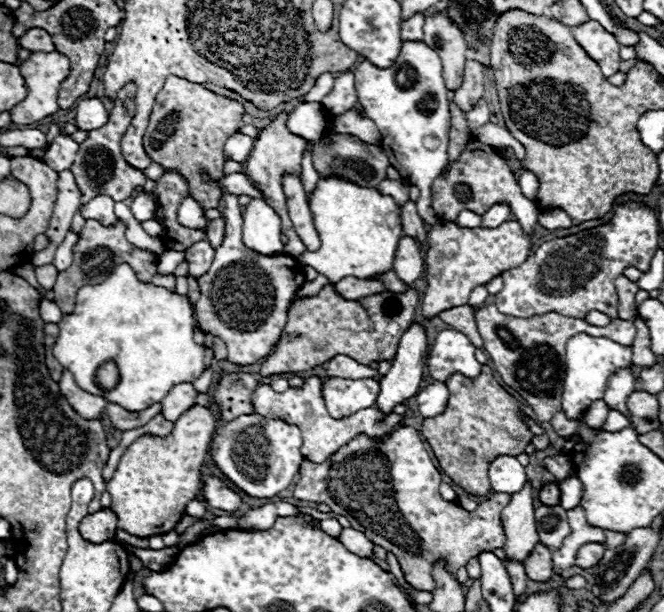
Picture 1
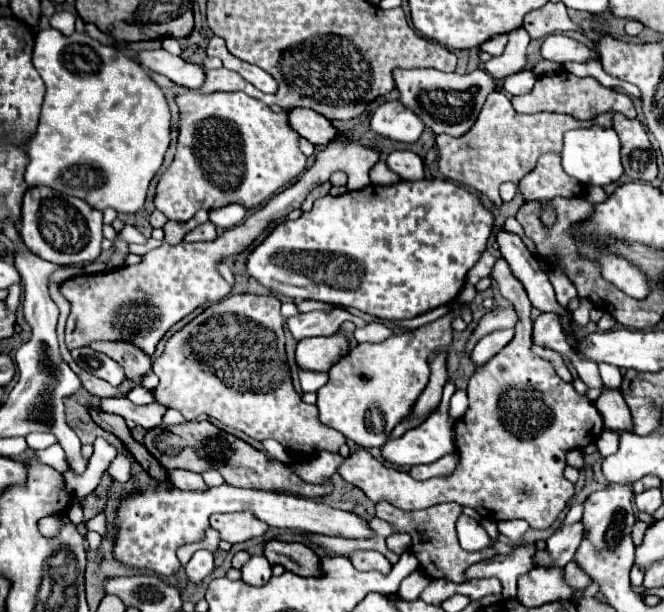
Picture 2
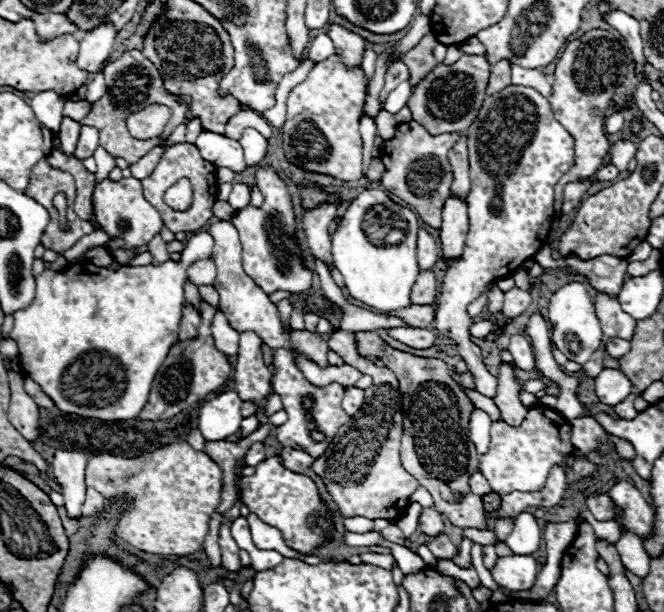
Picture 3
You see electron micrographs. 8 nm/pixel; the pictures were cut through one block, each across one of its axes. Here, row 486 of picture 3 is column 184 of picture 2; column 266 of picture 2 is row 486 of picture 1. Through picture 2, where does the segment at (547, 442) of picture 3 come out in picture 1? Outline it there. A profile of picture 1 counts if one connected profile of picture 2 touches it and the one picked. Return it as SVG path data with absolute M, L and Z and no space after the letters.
M498 456L488 470L490 486L494 492L514 494L520 492L526 484L524 466L514 456Z

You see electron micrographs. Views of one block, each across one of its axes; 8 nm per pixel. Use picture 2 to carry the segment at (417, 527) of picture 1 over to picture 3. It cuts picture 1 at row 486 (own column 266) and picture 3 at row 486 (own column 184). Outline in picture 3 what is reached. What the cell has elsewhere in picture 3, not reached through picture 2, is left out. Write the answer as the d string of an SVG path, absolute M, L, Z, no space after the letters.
M336 330L328 348L352 364L362 374L372 376L372 388L366 388L364 406L338 430L338 436L330 442L330 448L312 462L310 470L318 474L328 488L330 498L336 502L342 518L364 516L370 520L382 518L388 522L400 520L408 508L412 492L418 488L418 480L408 474L400 462L402 440L402 394L398 390L396 374L390 368L380 368L362 358L356 352L354 334Z

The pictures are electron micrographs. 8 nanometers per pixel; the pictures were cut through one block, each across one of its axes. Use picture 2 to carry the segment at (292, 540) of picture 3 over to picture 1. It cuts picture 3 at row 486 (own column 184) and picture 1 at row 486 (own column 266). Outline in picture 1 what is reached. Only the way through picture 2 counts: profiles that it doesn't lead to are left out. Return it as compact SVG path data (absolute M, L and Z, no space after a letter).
M214 476L204 478L200 494L202 494L202 498L208 506L220 508L220 510L226 510L226 512L234 512L242 502L240 496L234 490L230 490L224 482L220 482Z

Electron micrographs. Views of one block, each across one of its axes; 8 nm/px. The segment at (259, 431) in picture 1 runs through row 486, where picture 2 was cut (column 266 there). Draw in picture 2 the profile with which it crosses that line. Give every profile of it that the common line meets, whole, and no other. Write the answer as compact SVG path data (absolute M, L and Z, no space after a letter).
M400 180L390 186L366 186L342 196L324 196L298 220L278 224L270 236L250 252L248 274L262 286L296 302L320 300L358 308L384 320L408 320L452 302L466 284L468 270L486 250L494 228L494 214L482 200L446 180Z

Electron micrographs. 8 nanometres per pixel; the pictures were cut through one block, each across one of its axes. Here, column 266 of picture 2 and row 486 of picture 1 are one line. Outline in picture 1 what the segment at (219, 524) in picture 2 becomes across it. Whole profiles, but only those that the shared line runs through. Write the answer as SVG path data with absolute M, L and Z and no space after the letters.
M530 484L522 492L514 494L514 500L502 510L502 524L506 534L506 544L502 550L508 558L524 562L532 552L534 544L538 544L538 530L534 522L534 506Z

